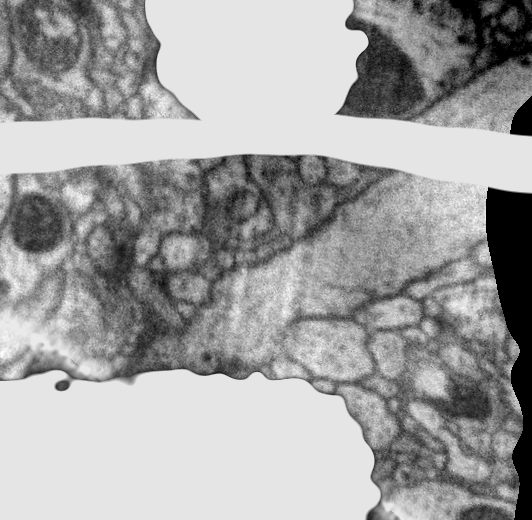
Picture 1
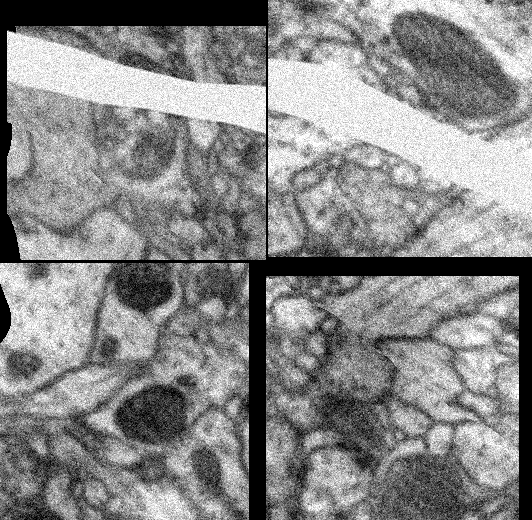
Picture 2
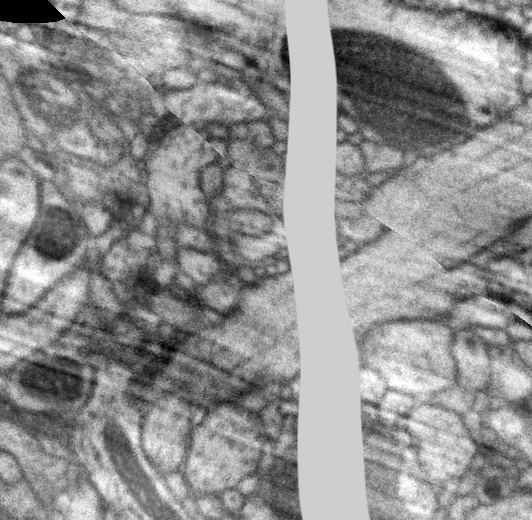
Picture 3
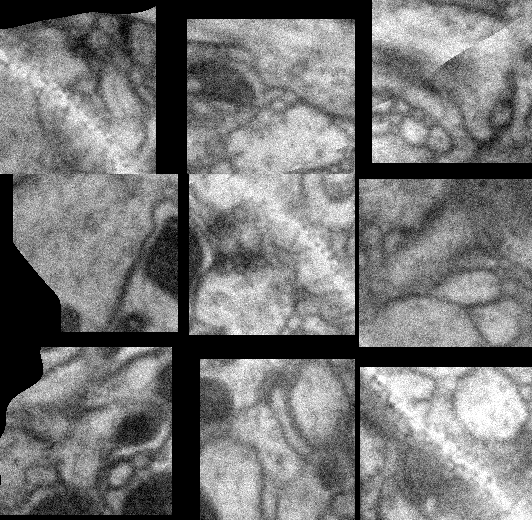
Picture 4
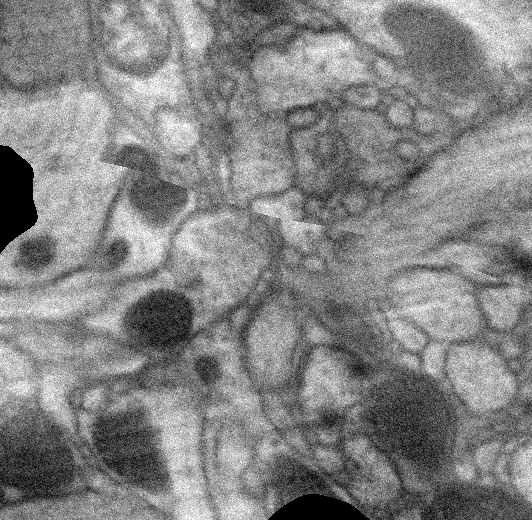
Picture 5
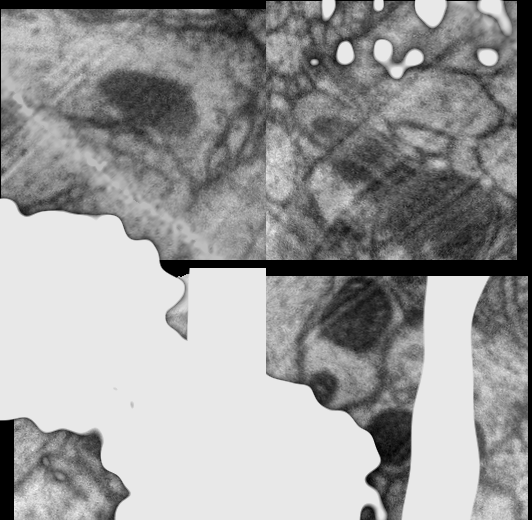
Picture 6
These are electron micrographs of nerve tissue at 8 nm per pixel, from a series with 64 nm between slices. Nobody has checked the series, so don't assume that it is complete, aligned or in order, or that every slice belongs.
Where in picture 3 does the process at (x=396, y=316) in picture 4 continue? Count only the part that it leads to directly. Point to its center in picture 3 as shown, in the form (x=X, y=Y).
(x=412, y=356)

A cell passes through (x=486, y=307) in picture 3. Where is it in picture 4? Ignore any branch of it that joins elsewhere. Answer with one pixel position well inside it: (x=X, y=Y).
(x=463, y=289)

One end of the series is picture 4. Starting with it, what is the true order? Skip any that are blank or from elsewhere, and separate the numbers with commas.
4, 6, 5, 2, 1, 3

